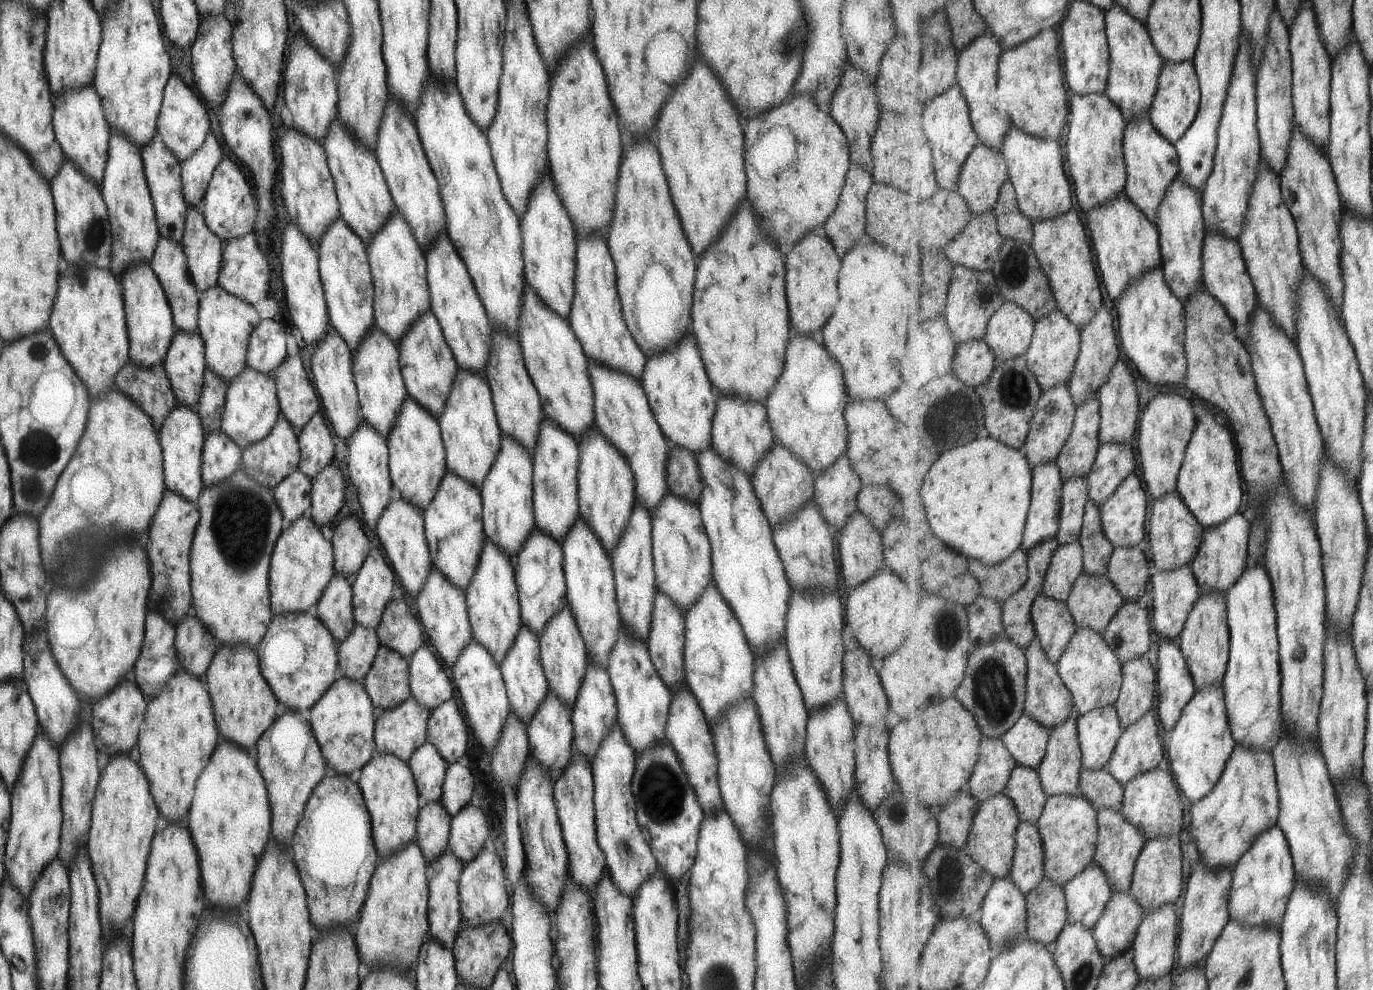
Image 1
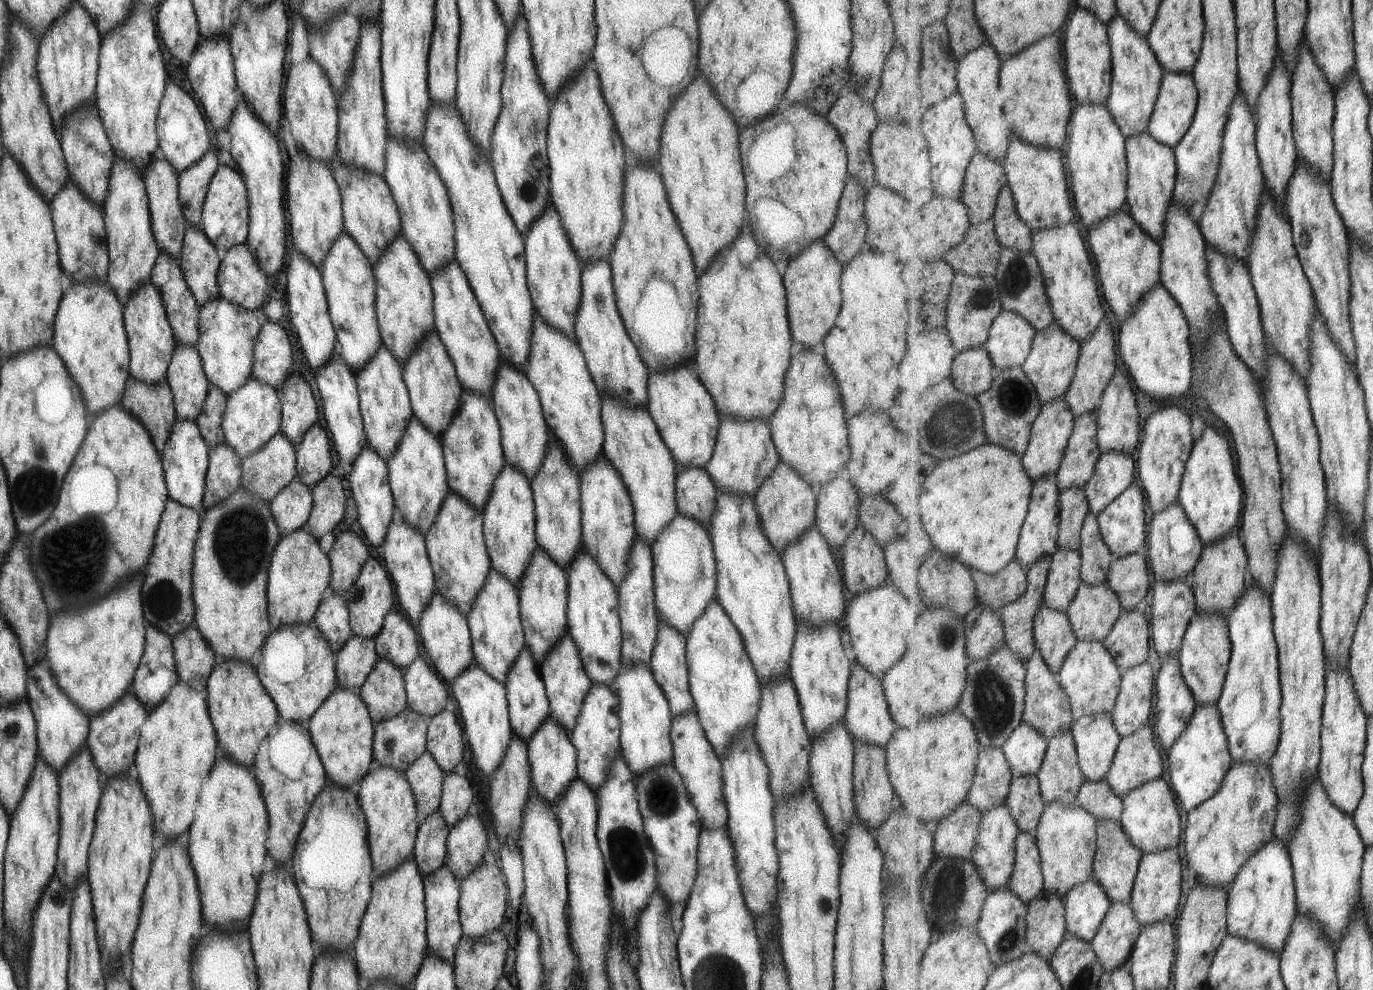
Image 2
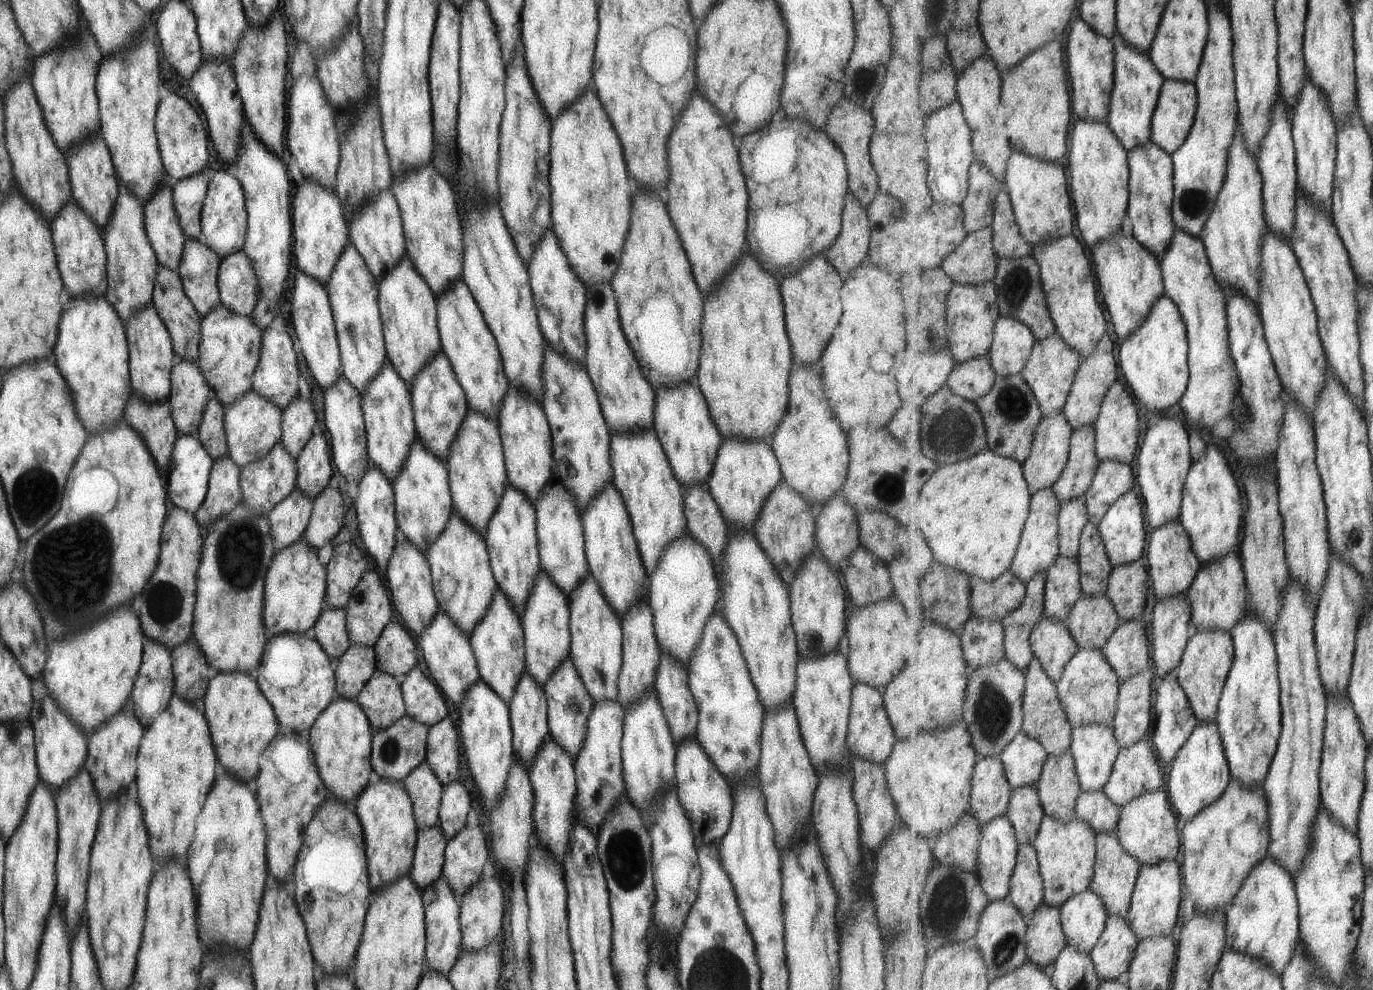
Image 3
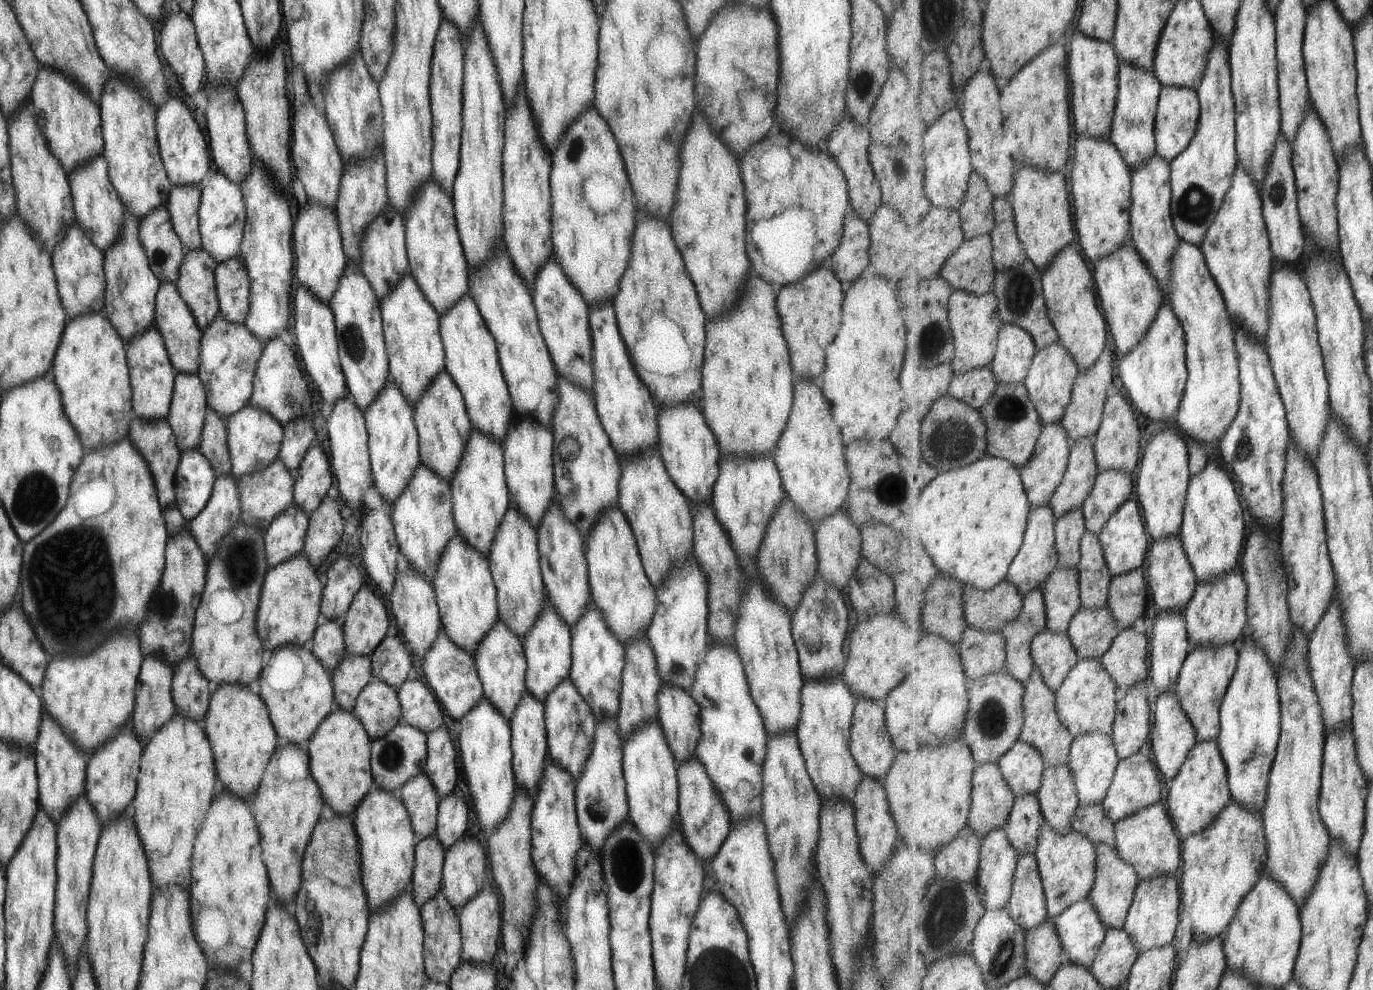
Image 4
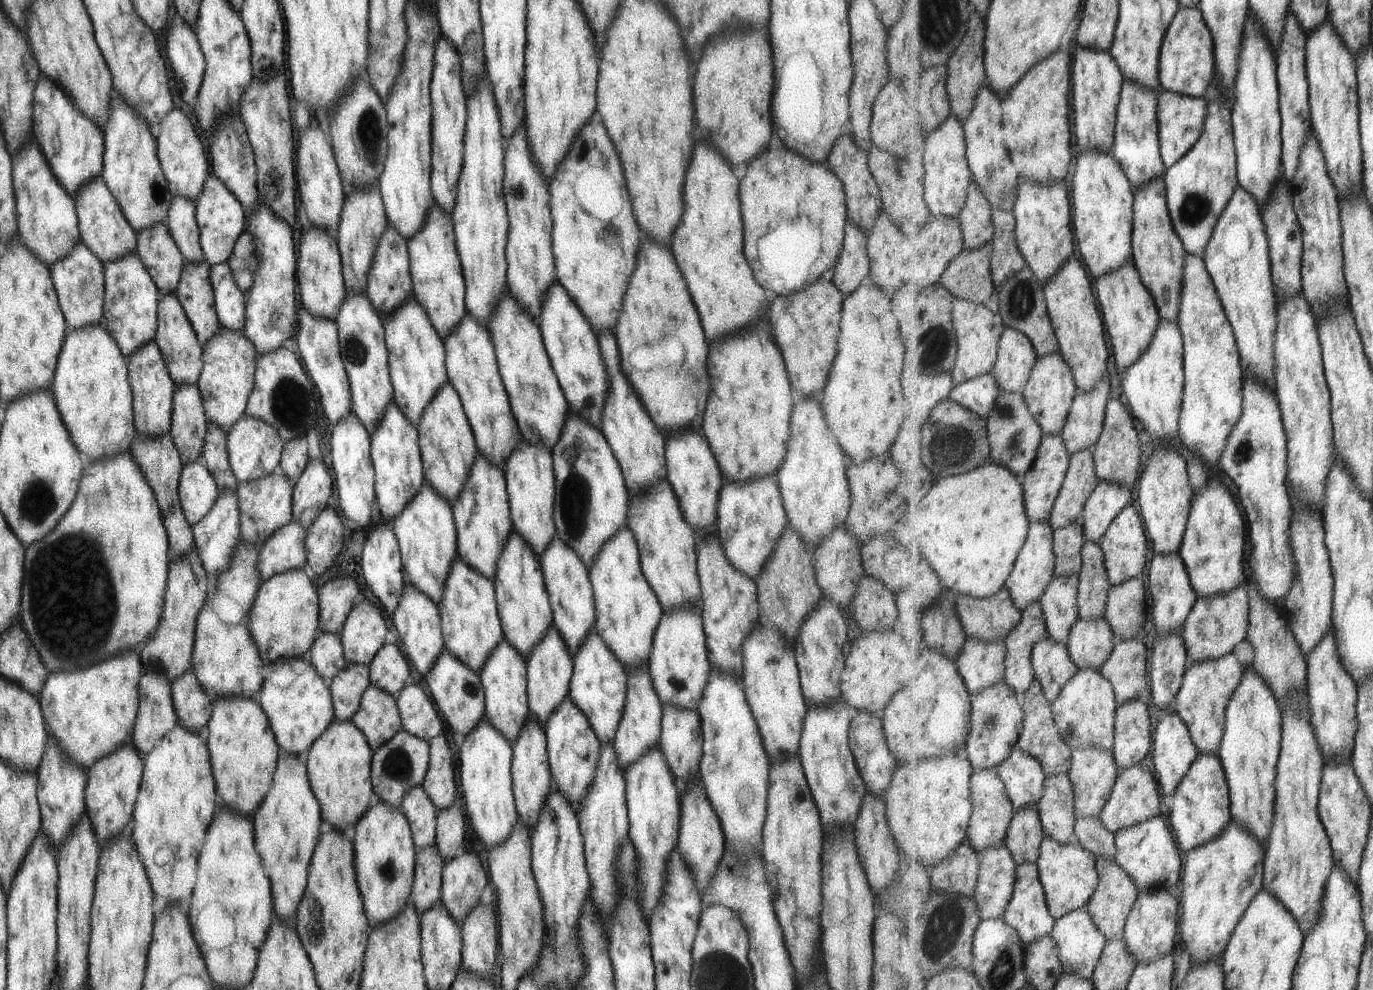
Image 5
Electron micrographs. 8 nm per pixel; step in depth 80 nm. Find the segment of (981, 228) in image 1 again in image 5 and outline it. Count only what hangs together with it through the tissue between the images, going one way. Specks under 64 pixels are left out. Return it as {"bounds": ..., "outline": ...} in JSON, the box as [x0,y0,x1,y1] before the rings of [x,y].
{"bounds":[940,244,995,305],"outline":[[[994,244],[964,251],[947,267],[940,283],[957,299],[982,305],[995,294],[992,275]]]}

